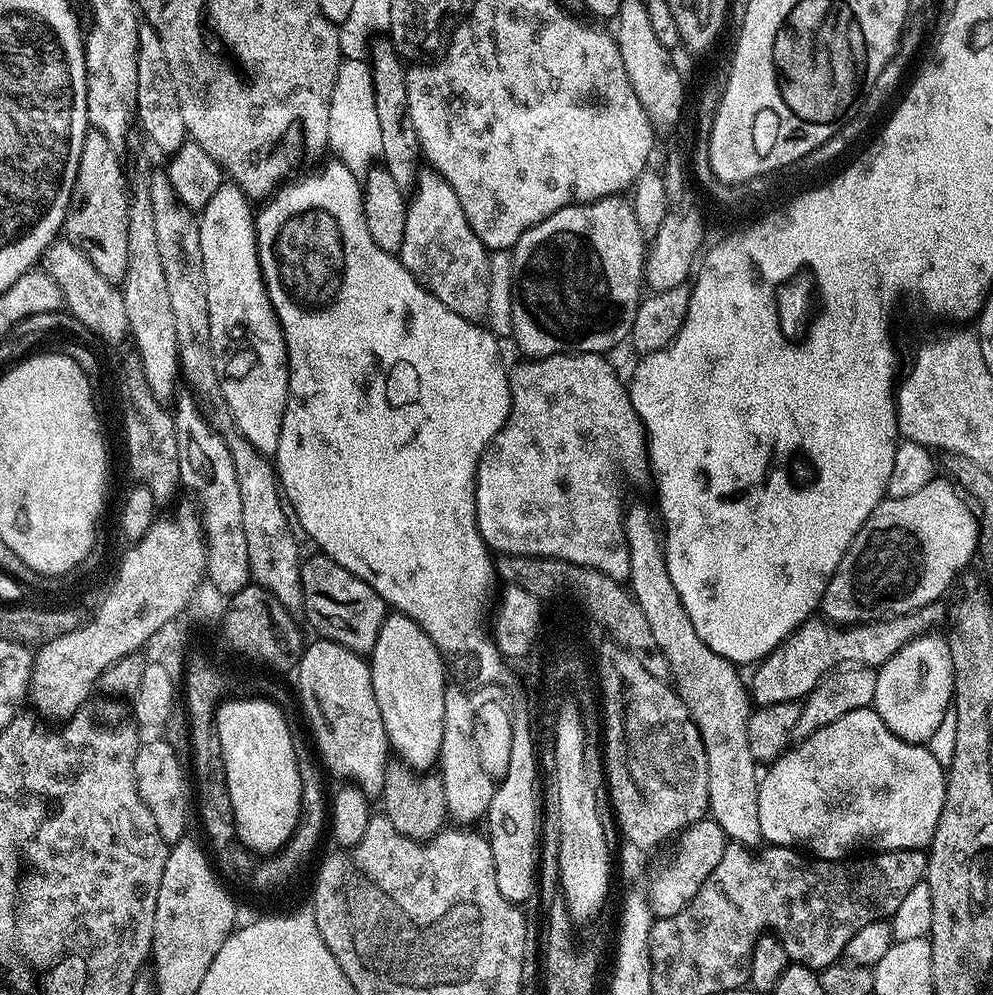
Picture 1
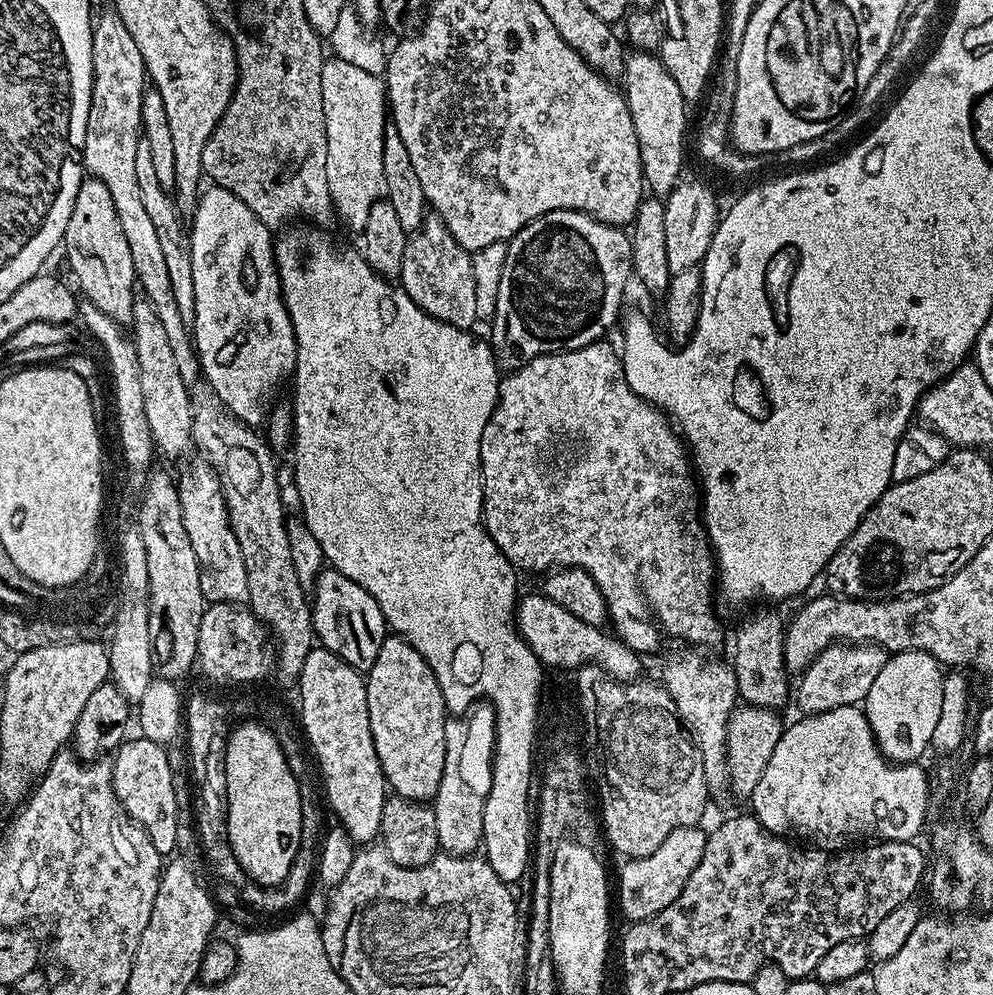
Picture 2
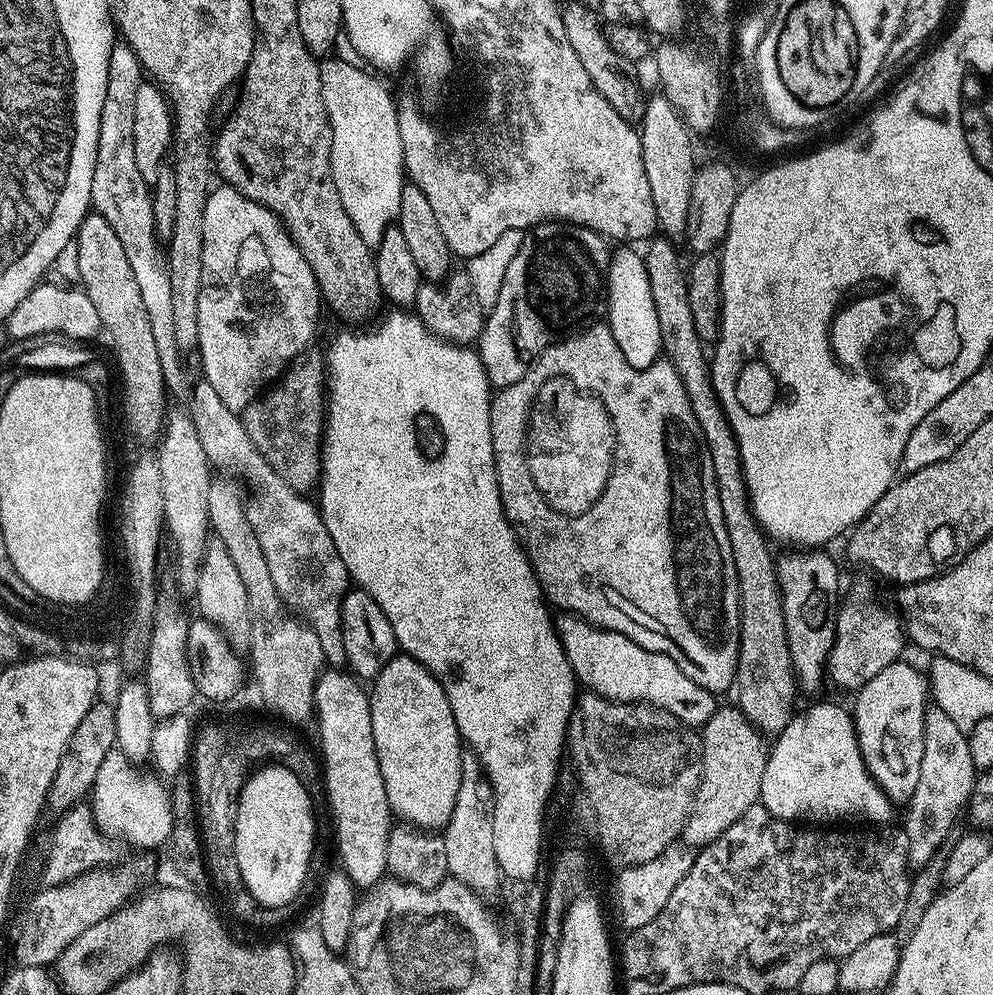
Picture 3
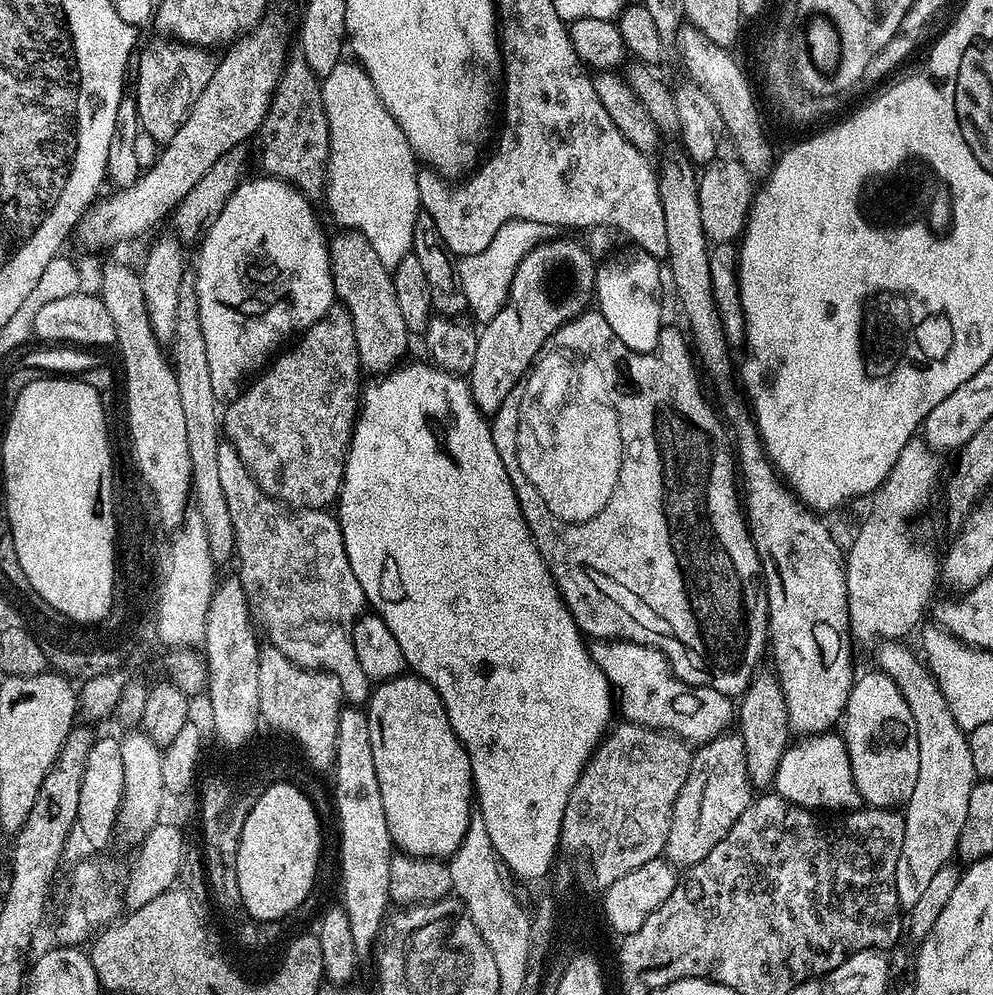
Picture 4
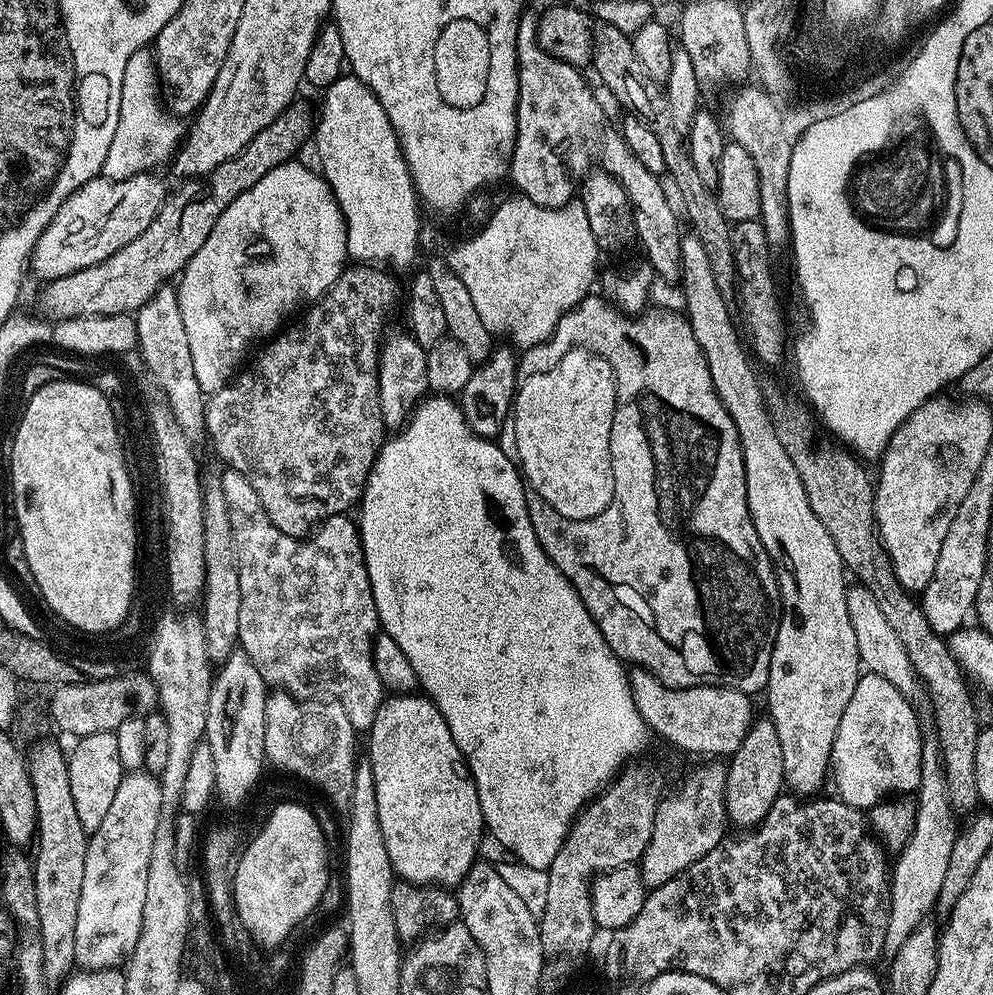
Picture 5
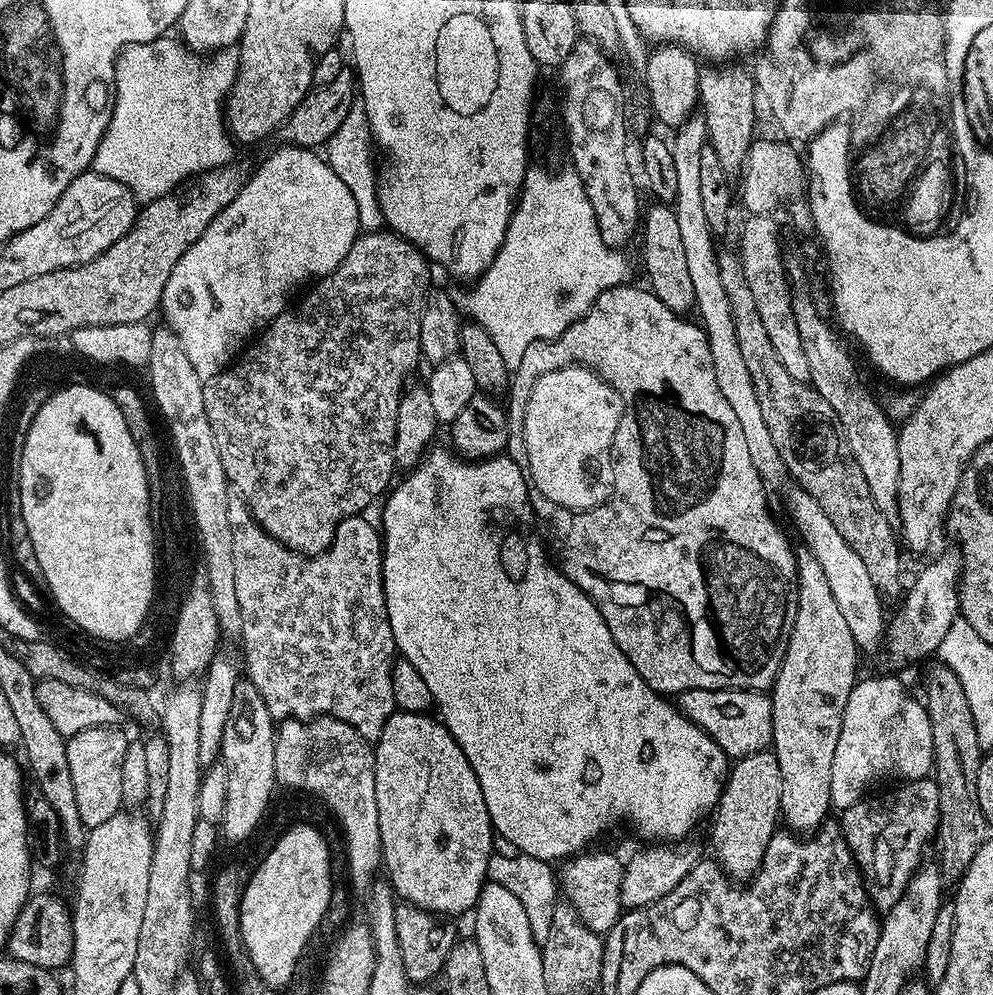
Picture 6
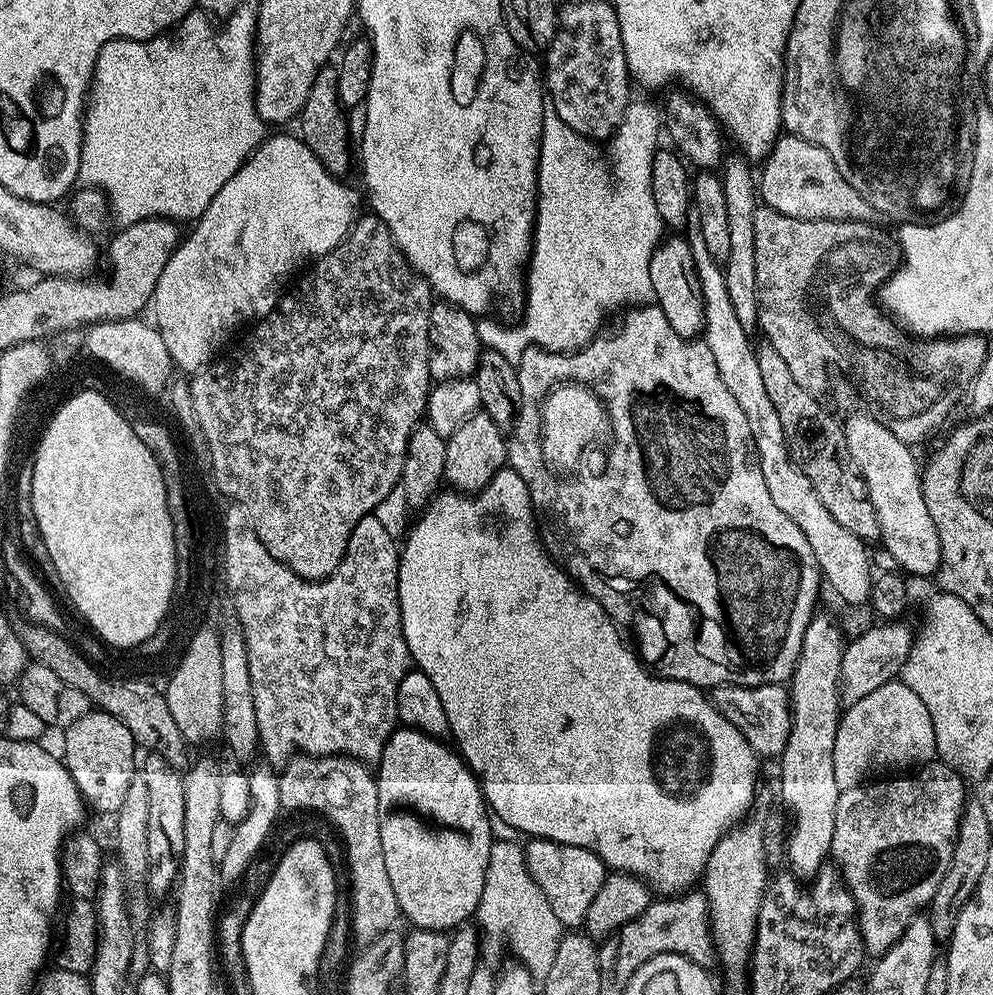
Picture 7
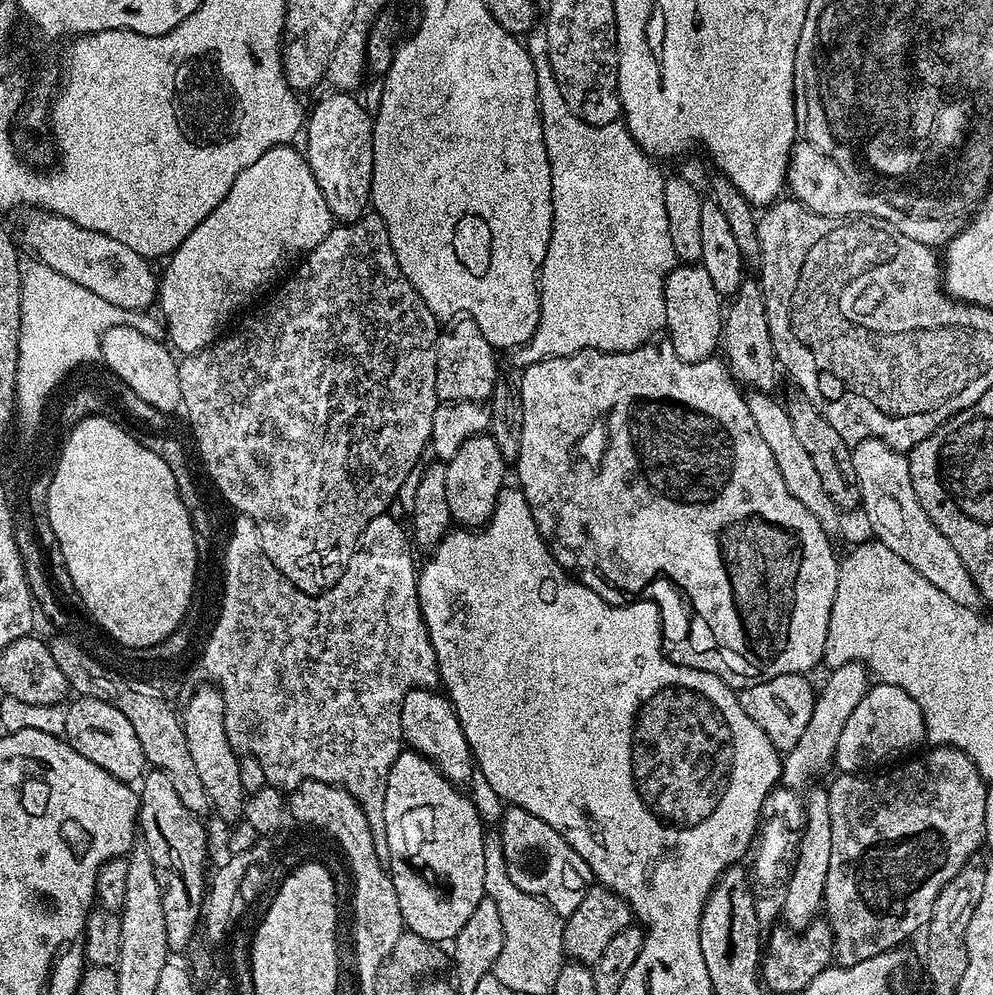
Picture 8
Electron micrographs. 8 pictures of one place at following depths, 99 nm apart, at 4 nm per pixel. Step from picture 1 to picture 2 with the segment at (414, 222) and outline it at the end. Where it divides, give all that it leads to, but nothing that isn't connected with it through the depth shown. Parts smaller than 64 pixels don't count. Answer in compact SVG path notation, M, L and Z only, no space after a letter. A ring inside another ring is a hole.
M432 214L425 219L418 231L411 233L402 254L402 270L398 277L399 287L426 314L469 330L478 324L478 305L474 295L474 266L472 253L450 234L439 216Z

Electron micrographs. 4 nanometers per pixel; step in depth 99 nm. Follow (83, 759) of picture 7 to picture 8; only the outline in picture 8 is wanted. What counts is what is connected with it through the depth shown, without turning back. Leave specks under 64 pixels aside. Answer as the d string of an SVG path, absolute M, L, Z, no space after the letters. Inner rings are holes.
M76 696L73 701L72 705L64 708L66 722L63 739L67 740L71 748L78 750L82 758L88 758L114 778L125 782L139 781L146 771L146 761L126 714L110 706L110 702L93 696Z

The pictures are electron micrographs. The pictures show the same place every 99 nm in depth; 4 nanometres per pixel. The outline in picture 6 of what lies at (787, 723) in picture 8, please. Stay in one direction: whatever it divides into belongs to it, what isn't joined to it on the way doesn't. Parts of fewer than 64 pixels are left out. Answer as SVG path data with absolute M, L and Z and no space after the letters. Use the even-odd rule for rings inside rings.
M695 688L679 693L678 707L703 732L722 746L729 758L749 756L765 751L771 745L774 718L772 697L760 690L743 688Z

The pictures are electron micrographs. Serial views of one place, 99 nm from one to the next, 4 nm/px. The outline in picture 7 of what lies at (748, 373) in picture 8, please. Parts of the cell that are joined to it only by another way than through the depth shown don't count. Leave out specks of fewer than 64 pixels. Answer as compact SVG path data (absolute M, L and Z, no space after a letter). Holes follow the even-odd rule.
M743 154L725 155L722 179L726 190L726 214L730 225L730 258L723 261L726 290L734 302L734 314L744 329L755 329L759 322L758 270L754 270L754 214L758 207L758 180L753 165Z

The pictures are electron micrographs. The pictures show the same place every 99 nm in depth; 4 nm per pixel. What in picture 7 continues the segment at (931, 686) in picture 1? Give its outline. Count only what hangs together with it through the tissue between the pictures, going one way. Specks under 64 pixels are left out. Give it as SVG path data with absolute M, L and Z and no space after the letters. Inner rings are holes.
M899 679L878 686L878 690L866 694L866 698L858 698L858 702L843 709L834 738L834 779L838 781L841 792L859 788L869 778L915 770L933 763L936 759L934 722L930 722L930 710L926 710L922 698L918 698L918 694L914 694L914 690L910 690L910 686L906 686Z

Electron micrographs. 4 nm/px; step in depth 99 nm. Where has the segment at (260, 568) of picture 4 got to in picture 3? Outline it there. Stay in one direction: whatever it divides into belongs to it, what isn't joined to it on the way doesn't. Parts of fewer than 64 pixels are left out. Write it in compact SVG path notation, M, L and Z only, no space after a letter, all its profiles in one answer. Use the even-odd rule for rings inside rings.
M197 380L186 411L192 417L208 462L221 473L256 484L252 488L252 497L249 495L246 500L246 518L250 522L250 530L254 530L254 538L258 538L258 546L262 546L262 554L266 556L274 590L278 590L285 608L318 634L325 661L332 666L343 665L340 604L344 601L345 592L349 591L350 577L346 562L342 562L338 550L334 550L334 538L330 538L322 522L319 507L313 501L311 504L307 495L295 492L280 473L272 469L270 462L262 458L260 451L250 442L250 434L246 434L241 413L225 406L222 398L214 394L214 386L210 386L208 380Z

